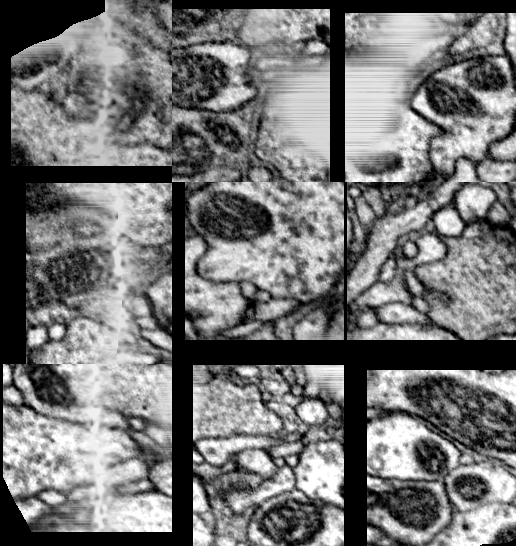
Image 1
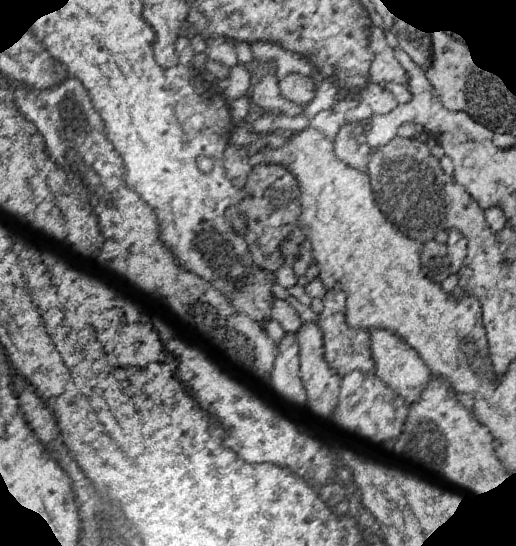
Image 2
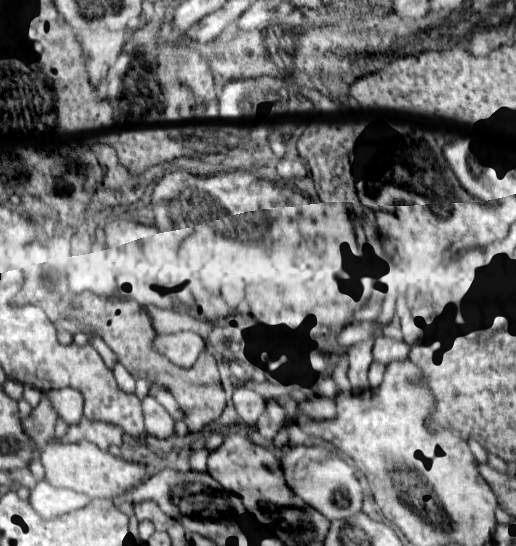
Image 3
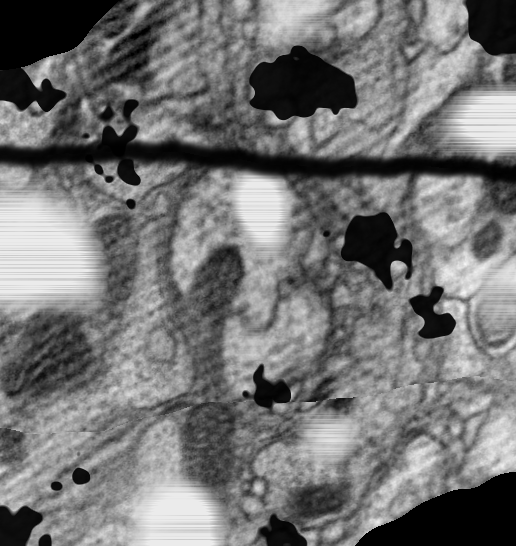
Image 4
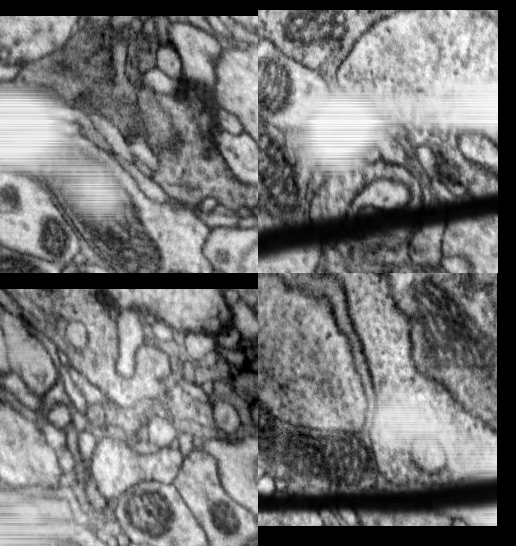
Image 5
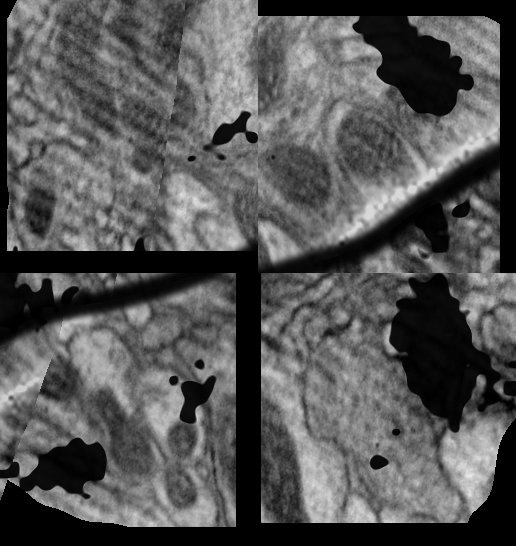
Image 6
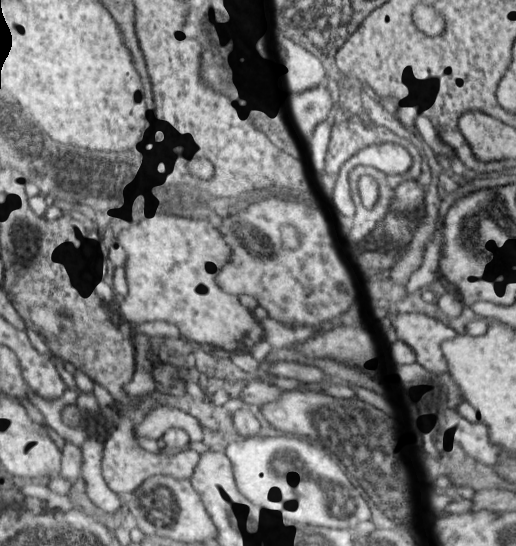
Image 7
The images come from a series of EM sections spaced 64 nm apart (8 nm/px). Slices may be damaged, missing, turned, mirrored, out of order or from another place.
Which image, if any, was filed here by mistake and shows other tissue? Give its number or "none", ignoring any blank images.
2

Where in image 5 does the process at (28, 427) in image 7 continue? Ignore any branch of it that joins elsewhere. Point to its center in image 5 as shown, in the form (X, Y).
(21, 456)

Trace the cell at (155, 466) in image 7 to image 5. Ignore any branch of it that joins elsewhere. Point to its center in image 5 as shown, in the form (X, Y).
(114, 469)

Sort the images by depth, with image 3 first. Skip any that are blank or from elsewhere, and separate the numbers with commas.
3, 6, 1, 4, 5, 7

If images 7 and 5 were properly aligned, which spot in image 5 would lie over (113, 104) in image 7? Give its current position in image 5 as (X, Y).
(339, 386)

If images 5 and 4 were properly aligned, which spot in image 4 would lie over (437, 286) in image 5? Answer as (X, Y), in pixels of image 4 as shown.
(6, 361)

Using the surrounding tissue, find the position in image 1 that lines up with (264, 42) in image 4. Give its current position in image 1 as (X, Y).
(505, 193)

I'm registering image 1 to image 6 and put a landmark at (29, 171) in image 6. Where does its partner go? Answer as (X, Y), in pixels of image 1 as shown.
(21, 376)

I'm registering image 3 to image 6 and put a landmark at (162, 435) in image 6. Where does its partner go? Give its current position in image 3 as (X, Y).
(321, 507)

